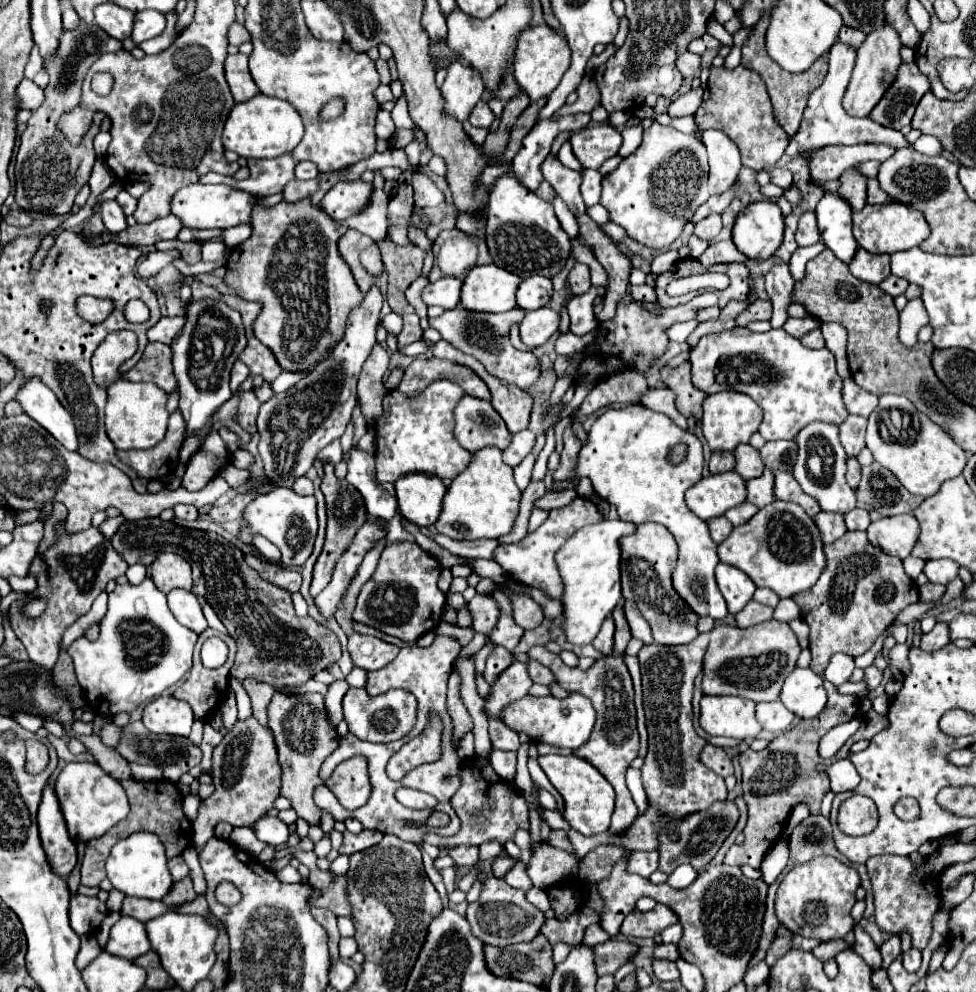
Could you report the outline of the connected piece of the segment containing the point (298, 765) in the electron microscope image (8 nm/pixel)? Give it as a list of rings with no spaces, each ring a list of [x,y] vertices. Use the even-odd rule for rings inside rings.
[[[275,692],[267,706],[269,728],[275,734],[275,744],[279,748],[279,762],[283,764],[283,786],[281,796],[285,796],[295,808],[297,816],[309,824],[319,824],[321,810],[313,802],[313,792],[323,784],[319,778],[319,768],[323,760],[335,750],[337,736],[331,734],[333,728],[325,720],[325,706],[321,694],[283,694]]]

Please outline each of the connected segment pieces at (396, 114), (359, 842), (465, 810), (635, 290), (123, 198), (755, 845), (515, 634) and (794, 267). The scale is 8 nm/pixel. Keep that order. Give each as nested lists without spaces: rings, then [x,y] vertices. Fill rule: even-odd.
[[[401,96],[397,100],[395,108],[391,110],[391,116],[393,116],[393,122],[395,122],[397,128],[413,128],[415,126],[413,120],[411,120],[411,116],[409,116],[409,112],[407,112],[407,100],[405,100],[405,96]]]
[[[343,832],[343,844],[339,848],[339,854],[355,854],[359,850],[367,848],[367,832],[359,832],[359,834],[351,834],[351,832]]]
[[[477,758],[477,762],[469,762],[471,766],[463,772],[463,784],[451,798],[451,806],[457,810],[461,818],[461,830],[459,834],[447,838],[447,844],[459,846],[459,844],[483,844],[487,840],[499,840],[505,844],[509,838],[515,836],[517,828],[529,830],[529,812],[523,796],[517,790],[511,790],[507,782],[503,782],[489,766],[487,758]],[[481,778],[487,780],[487,784],[481,786]],[[473,790],[473,792],[469,792]]]
[[[647,284],[643,286],[631,286],[631,296],[635,300],[649,300],[649,302],[655,302],[655,290]]]
[[[121,190],[119,194],[117,194],[117,198],[115,198],[119,204],[121,204],[121,208],[123,208],[123,212],[125,212],[125,216],[131,216],[133,212],[135,212],[135,206],[137,206],[137,198],[133,198],[127,190]]]
[[[825,682],[825,690],[829,694],[829,702],[825,710],[809,720],[801,720],[795,728],[779,734],[769,742],[769,746],[761,752],[747,750],[741,754],[741,768],[743,768],[743,798],[747,802],[747,826],[743,830],[745,842],[733,844],[725,854],[725,864],[729,866],[743,866],[749,864],[759,868],[763,856],[775,846],[781,838],[783,826],[793,810],[795,804],[807,804],[811,814],[819,814],[821,798],[829,792],[829,776],[817,772],[819,762],[833,762],[823,760],[817,752],[817,744],[827,730],[833,726],[851,720],[857,710],[859,702],[853,694],[839,694],[831,682]]]
[[[495,592],[495,600],[499,602],[501,608],[501,616],[497,626],[491,632],[491,640],[503,648],[507,648],[509,652],[517,646],[517,642],[523,636],[523,628],[519,628],[513,620],[513,608],[511,608],[511,600],[507,594],[503,592]]]
[[[821,242],[813,244],[813,246],[809,246],[809,248],[797,248],[797,250],[795,250],[795,254],[793,254],[791,260],[789,260],[789,272],[791,272],[793,280],[801,282],[805,264],[807,264],[811,258],[815,258],[821,250],[823,250],[823,244],[821,244]]]

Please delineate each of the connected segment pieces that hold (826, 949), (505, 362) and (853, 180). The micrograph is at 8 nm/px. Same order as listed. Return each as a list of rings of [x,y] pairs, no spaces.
[[[831,940],[831,942],[821,942],[817,948],[813,948],[811,952],[821,960],[825,962],[827,958],[833,958],[835,954],[843,952],[845,948],[851,948],[851,944],[847,940]]]
[[[457,306],[453,310],[445,310],[437,318],[429,318],[429,326],[435,328],[443,340],[453,344],[461,352],[475,356],[491,376],[505,380],[509,384],[515,384],[521,390],[527,390],[539,378],[539,372],[541,372],[539,358],[533,352],[515,350],[509,342],[511,326],[521,322],[523,316],[525,316],[525,310],[521,310],[521,308],[513,308],[503,314],[491,314],[491,312],[469,312],[461,306]]]
[[[855,168],[847,170],[843,176],[841,176],[843,184],[839,188],[839,196],[851,206],[853,212],[859,212],[867,202],[865,202],[865,190],[867,190],[867,178],[865,176],[859,176],[855,172]]]

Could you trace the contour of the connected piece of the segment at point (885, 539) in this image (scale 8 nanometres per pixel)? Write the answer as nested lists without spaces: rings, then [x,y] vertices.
[[[913,514],[881,518],[877,522],[871,522],[867,534],[871,544],[891,556],[905,560],[919,538],[919,522]]]

